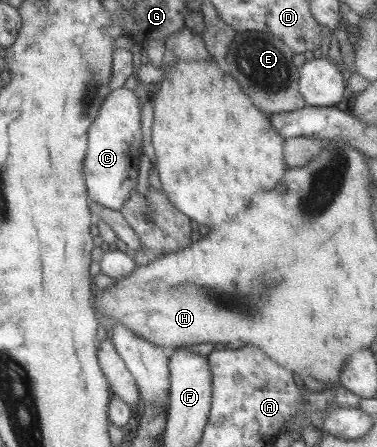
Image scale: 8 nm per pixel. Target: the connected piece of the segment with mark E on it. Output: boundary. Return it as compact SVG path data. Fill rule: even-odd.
M239 32L229 44L222 64L233 76L252 104L264 112L283 113L306 105L298 92L300 69L293 65L293 52L281 40L267 32Z

